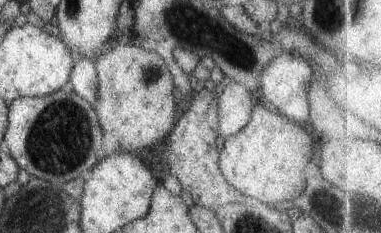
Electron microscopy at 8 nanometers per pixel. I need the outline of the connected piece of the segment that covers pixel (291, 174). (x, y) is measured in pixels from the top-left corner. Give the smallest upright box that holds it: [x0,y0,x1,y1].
[219,103,316,205]

